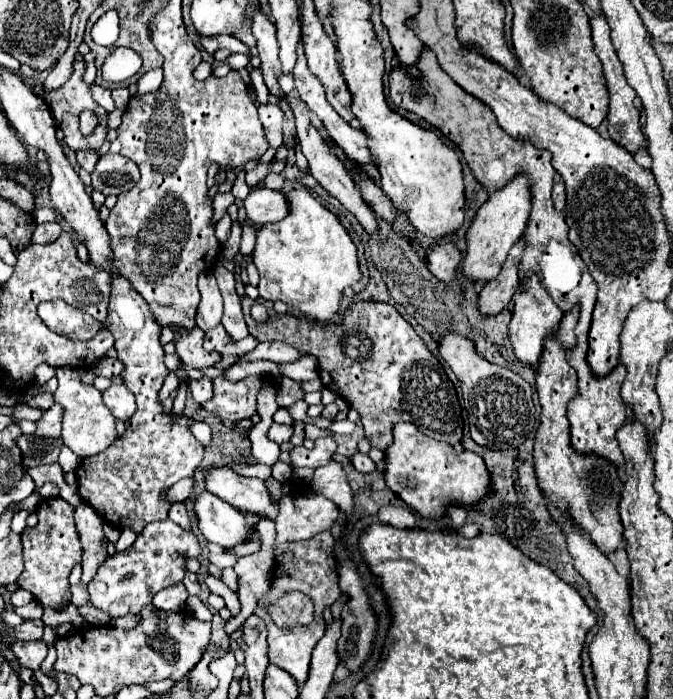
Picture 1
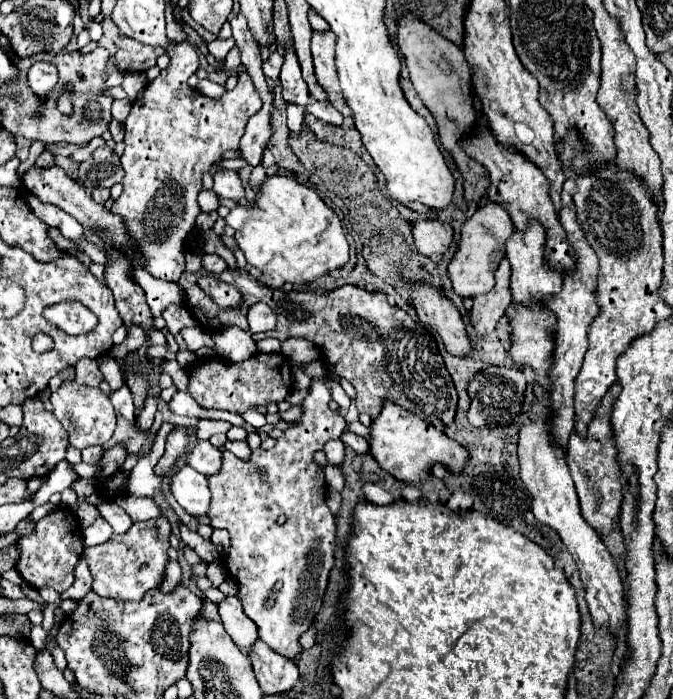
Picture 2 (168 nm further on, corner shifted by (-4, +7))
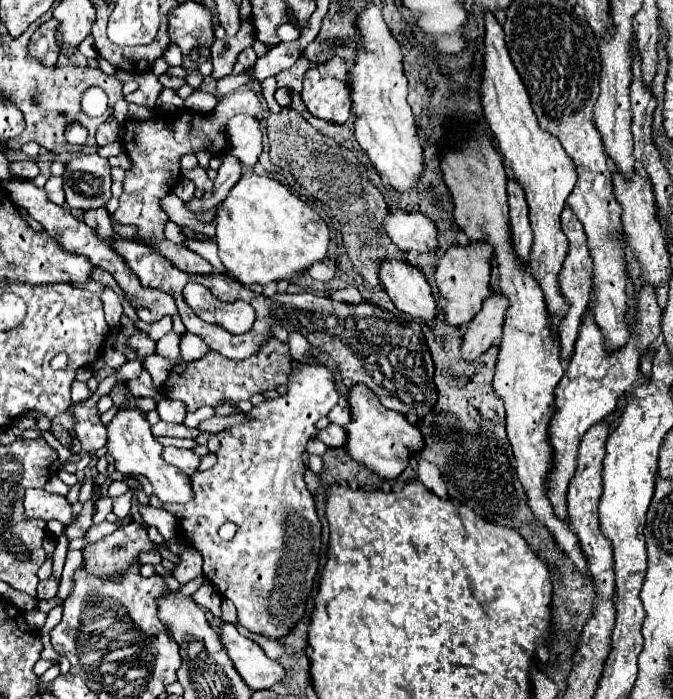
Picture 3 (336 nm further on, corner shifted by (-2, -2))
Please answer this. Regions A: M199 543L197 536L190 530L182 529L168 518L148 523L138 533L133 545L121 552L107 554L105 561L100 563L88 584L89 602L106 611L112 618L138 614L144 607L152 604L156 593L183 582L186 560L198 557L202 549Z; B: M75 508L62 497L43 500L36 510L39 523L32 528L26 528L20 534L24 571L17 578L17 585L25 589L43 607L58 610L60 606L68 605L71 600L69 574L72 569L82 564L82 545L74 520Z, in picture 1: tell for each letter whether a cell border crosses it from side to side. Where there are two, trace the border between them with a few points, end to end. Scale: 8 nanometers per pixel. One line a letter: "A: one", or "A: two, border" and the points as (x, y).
A: one
B: one

